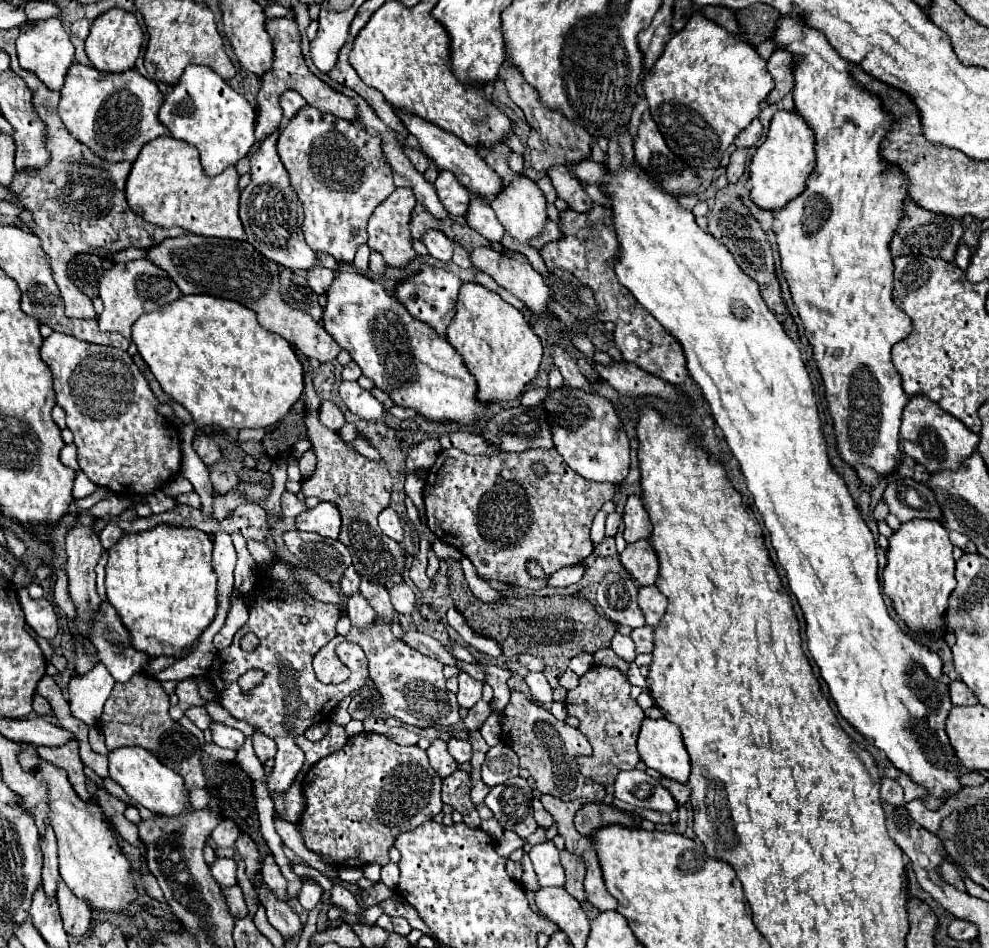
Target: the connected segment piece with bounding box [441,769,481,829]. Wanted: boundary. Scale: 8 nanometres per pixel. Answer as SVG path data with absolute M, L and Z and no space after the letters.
M457 769L453 775L443 779L443 793L441 799L445 805L451 805L455 811L459 811L463 815L463 823L471 829L479 829L481 827L481 817L475 809L475 805L471 803L471 775Z

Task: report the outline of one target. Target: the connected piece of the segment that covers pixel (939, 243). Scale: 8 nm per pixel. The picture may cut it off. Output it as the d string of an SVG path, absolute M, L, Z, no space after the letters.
M907 199L905 217L903 217L903 223L899 225L899 231L891 243L891 251L893 251L893 257L927 255L927 257L941 257L945 261L953 261L961 237L963 237L963 227L961 227L959 219L927 211L927 209L919 207L917 203L911 203L911 199Z

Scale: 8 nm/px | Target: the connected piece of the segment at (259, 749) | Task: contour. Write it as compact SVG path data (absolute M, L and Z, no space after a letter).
M253 733L253 749L255 749L255 755L259 757L261 763L265 763L267 759L275 757L277 753L277 747L275 747L275 741L263 733Z

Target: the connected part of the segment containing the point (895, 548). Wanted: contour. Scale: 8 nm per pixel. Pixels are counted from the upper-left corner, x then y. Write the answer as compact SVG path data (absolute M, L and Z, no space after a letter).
M911 519L891 535L887 549L887 565L883 571L883 591L893 601L899 617L913 631L927 631L943 635L941 621L947 609L947 599L955 589L955 559L949 531L935 519Z

